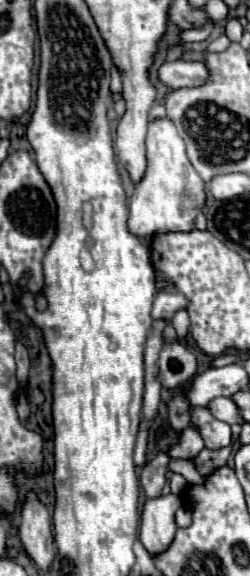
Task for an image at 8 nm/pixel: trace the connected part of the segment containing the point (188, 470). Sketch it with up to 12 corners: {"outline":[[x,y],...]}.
{"outline":[[172,459],[170,469],[190,485],[202,485],[202,475],[186,459]]}

